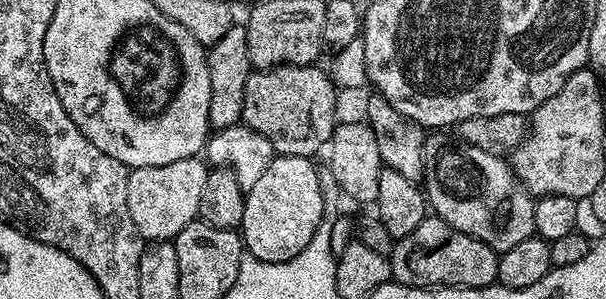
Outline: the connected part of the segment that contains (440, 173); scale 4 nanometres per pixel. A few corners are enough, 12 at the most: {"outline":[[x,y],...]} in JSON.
{"outline":[[448,133],[422,145],[437,216],[502,252],[536,234],[507,158]]}

